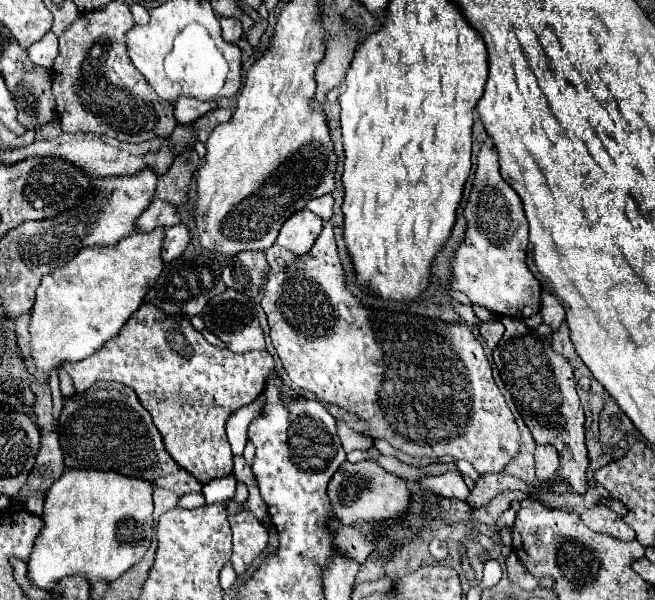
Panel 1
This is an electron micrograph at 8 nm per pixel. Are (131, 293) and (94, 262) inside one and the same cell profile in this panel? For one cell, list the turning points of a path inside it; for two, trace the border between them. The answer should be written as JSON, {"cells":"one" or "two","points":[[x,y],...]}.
{"cells":"one","points":[[123,288]]}

